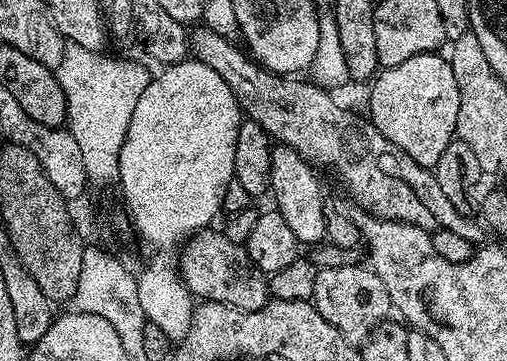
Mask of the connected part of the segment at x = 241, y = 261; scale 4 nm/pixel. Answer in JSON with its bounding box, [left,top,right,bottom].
[178,228,270,311]

